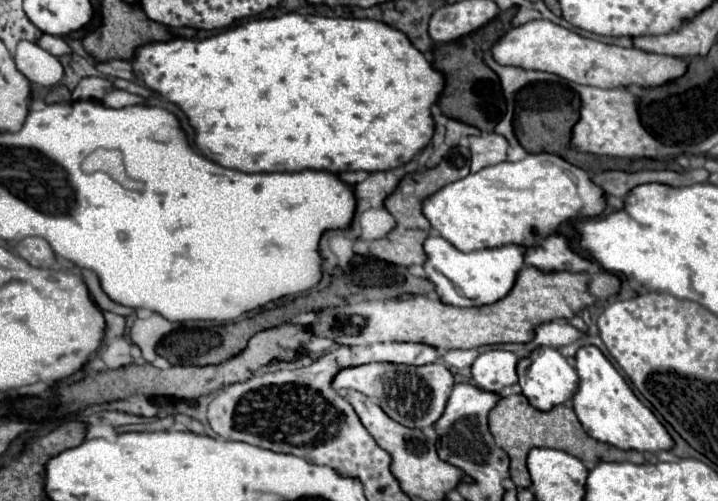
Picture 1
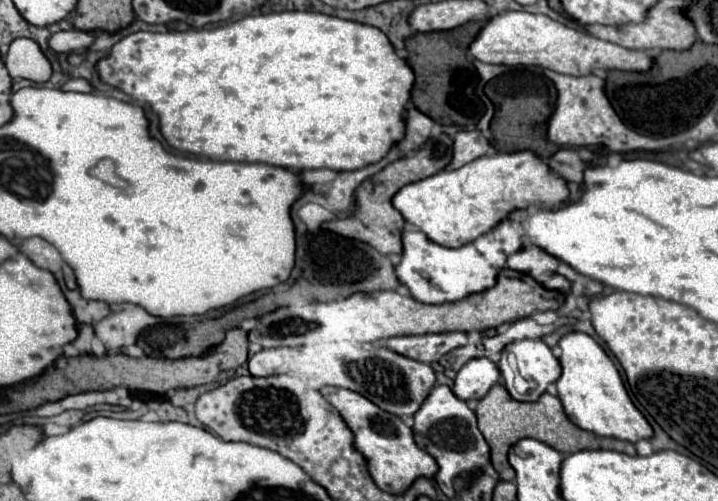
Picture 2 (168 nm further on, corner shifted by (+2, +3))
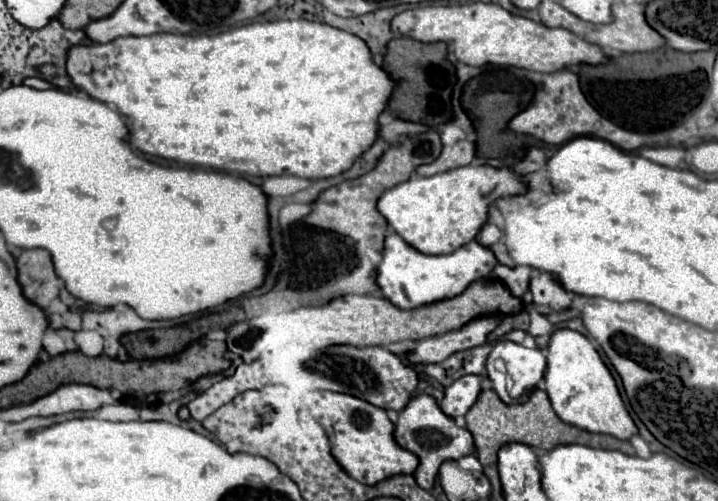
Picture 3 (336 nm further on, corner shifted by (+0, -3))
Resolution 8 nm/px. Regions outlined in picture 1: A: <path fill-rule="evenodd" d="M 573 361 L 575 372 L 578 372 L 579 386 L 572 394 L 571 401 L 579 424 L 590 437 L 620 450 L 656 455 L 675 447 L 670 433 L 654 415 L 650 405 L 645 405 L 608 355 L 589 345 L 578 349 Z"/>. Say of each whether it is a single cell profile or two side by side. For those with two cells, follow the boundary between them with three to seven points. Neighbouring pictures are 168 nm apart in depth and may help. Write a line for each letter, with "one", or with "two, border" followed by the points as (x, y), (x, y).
A: one

